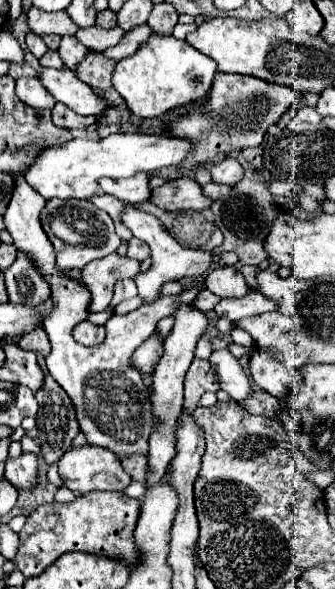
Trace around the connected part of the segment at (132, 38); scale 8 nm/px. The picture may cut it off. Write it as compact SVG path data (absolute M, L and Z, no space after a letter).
M143 24L143 26L139 26L139 28L133 28L133 30L129 30L129 32L123 36L123 40L121 40L117 46L111 46L111 48L103 50L101 54L103 54L103 56L109 56L109 60L127 58L127 56L131 56L131 54L137 52L139 46L149 38L149 34L151 34L151 28L149 28L147 24Z

